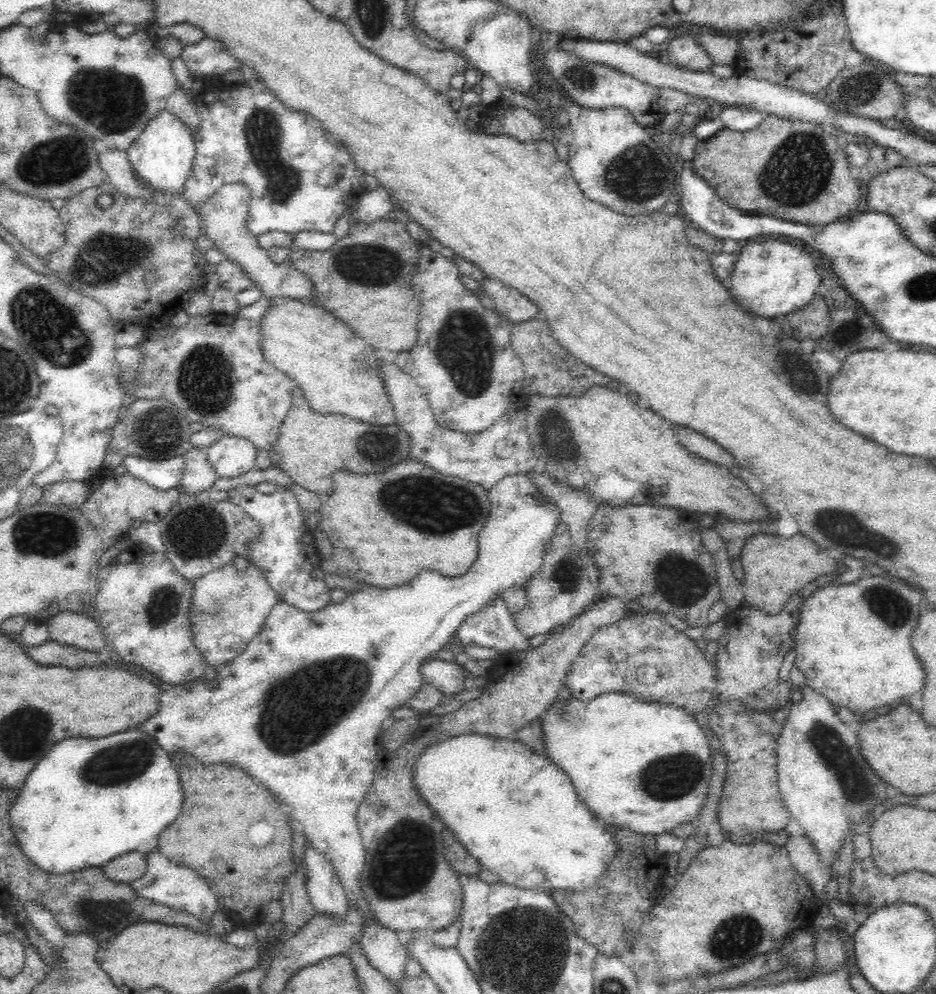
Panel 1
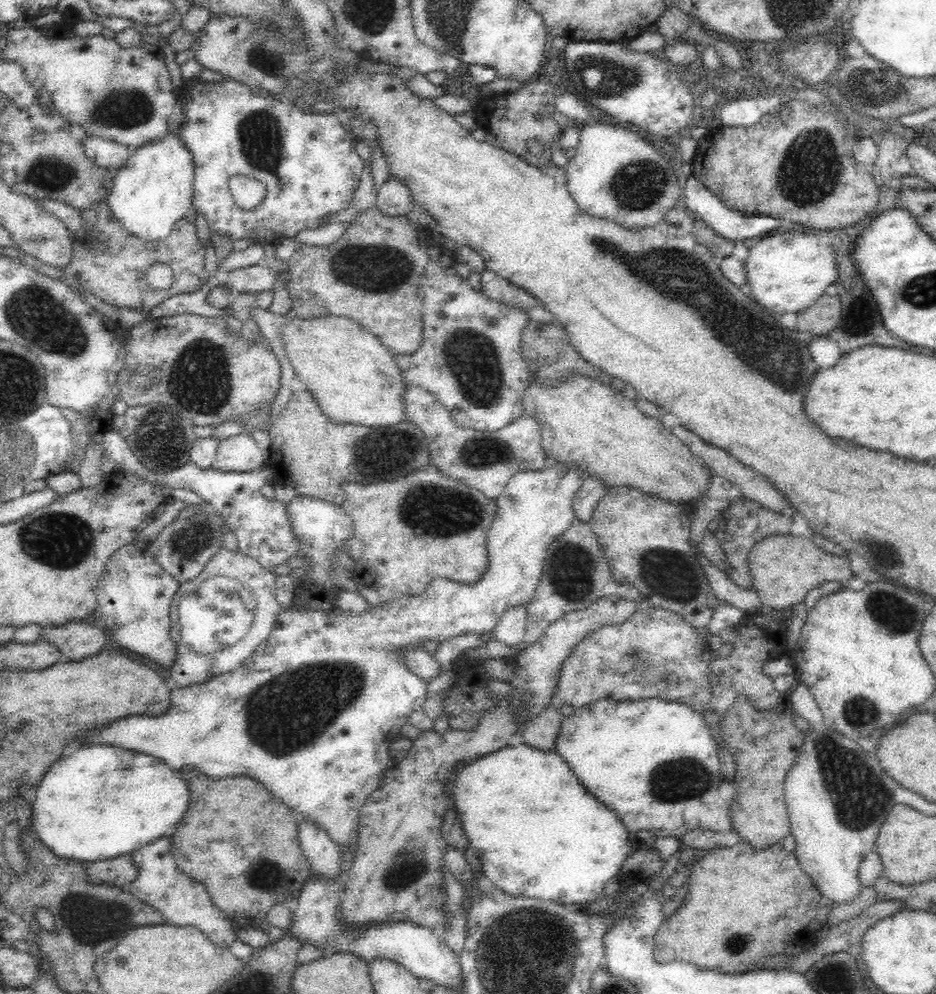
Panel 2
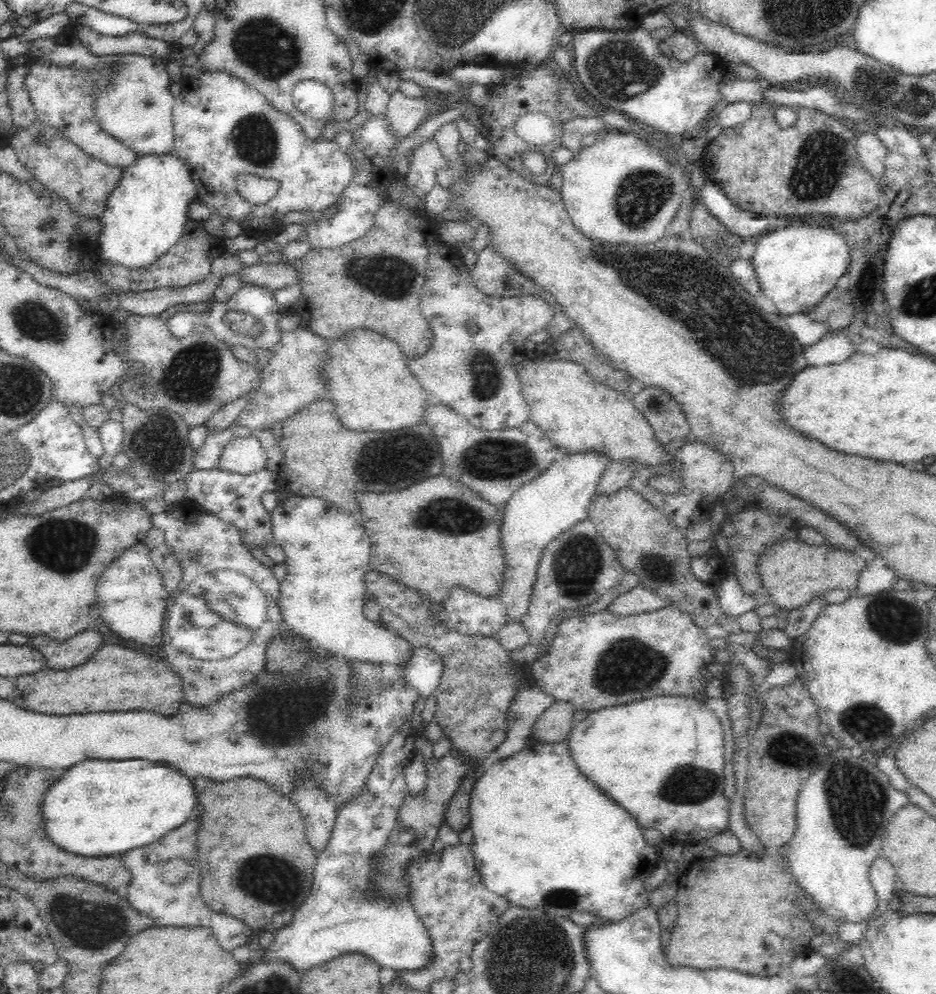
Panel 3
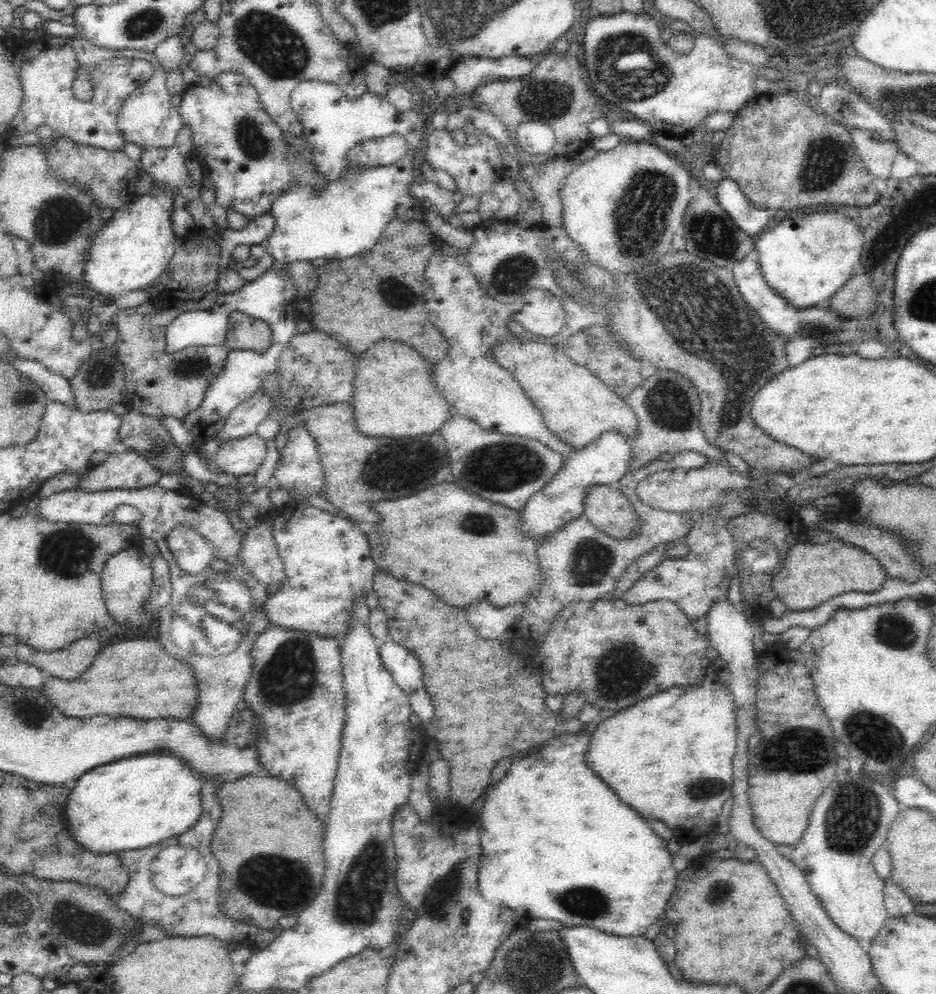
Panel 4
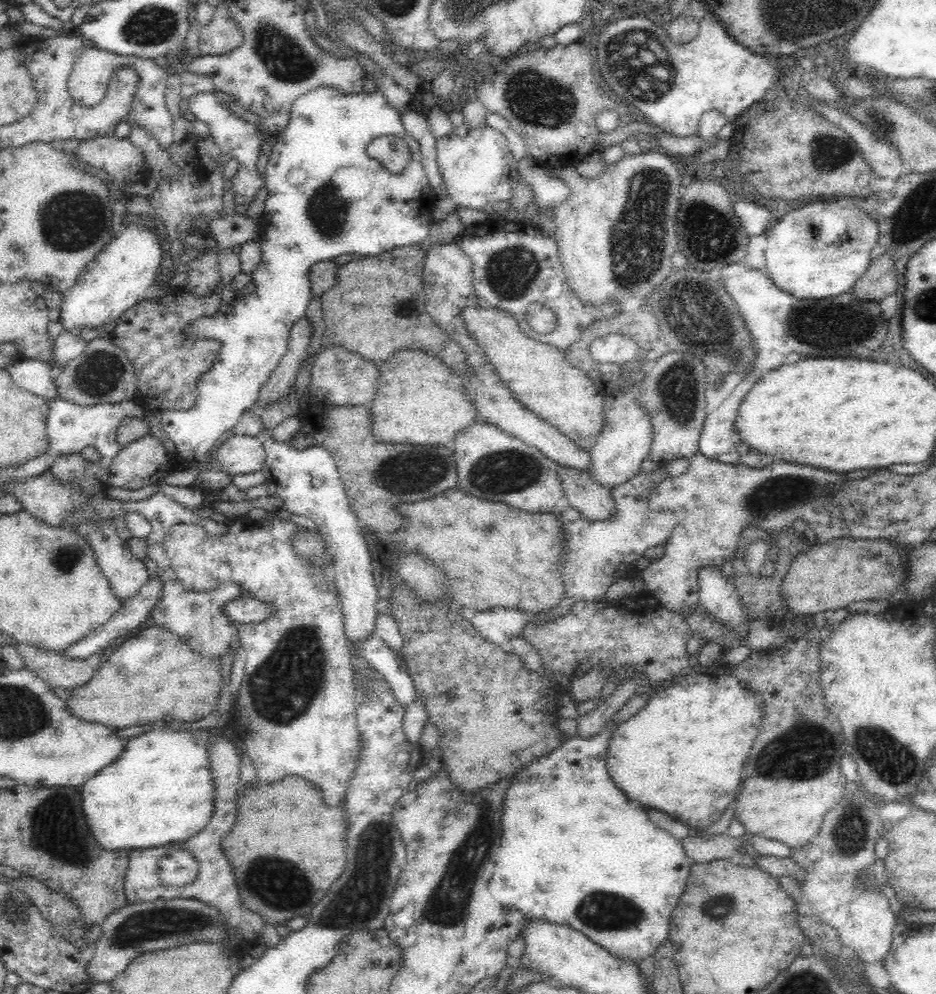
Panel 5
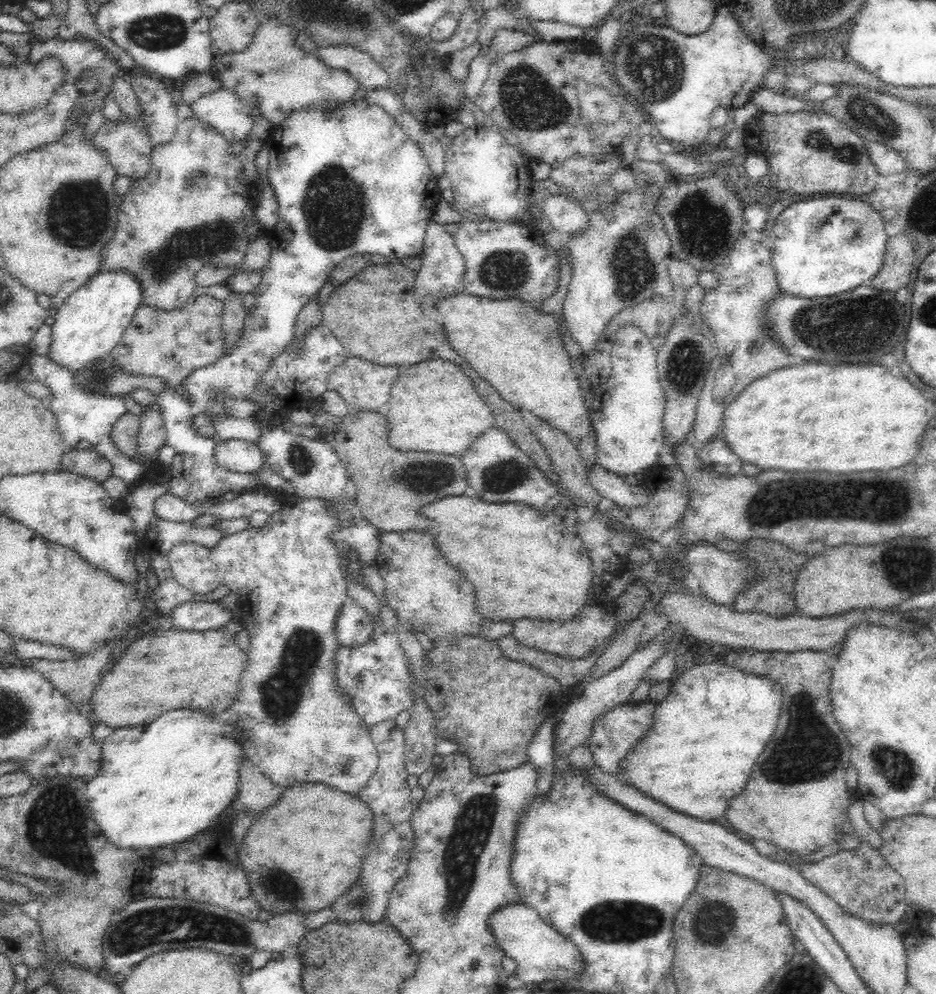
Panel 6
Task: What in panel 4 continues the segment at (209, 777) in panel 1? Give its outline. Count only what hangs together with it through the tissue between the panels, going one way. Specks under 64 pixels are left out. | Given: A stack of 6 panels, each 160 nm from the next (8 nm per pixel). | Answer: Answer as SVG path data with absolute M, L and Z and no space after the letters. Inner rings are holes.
M246 775L232 780L236 782L224 782L221 784L222 788L218 788L222 820L218 824L218 832L214 832L212 844L212 852L222 868L222 886L218 902L228 916L261 930L271 930L278 927L282 917L298 916L322 890L322 884L326 880L322 840L328 822L318 820L312 810L304 804L302 793L297 787L280 777Z

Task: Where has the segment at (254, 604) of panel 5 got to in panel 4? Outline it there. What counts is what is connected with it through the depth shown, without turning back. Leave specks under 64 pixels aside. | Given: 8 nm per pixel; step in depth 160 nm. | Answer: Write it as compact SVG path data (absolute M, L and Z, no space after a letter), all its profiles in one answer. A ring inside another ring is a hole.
M292 501L276 510L279 513L270 515L269 519L273 522L273 535L279 555L284 561L286 580L283 587L270 593L264 600L262 612L272 626L317 632L320 636L333 636L341 645L346 636L344 632L351 623L348 610L352 600L360 592L366 596L373 589L373 578L378 566L372 558L369 539L358 529L355 521L344 520L314 506Z

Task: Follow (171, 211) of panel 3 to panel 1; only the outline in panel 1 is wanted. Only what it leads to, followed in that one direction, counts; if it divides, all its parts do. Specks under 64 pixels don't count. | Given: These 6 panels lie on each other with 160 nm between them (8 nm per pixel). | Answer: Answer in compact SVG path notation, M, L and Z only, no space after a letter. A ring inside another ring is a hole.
M164 109L144 127L142 134L128 148L128 160L130 167L134 169L134 175L142 183L146 183L150 191L162 193L164 198L169 198L170 195L176 198L182 194L195 158L195 144L191 131L177 116Z

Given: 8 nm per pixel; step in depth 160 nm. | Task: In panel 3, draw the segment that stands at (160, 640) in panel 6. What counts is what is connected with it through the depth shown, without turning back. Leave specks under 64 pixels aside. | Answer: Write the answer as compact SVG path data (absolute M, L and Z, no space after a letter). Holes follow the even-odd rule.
M118 644L101 646L98 652L95 652L94 656L82 666L68 670L43 668L42 671L36 671L29 675L20 675L16 678L16 688L11 700L22 708L58 716L89 712L126 712L126 710L150 710L150 712L160 712L164 716L172 716L185 702L184 694L182 694L182 680L178 674L174 674L164 664L164 660L158 660L154 656L142 654L132 648L122 648Z

